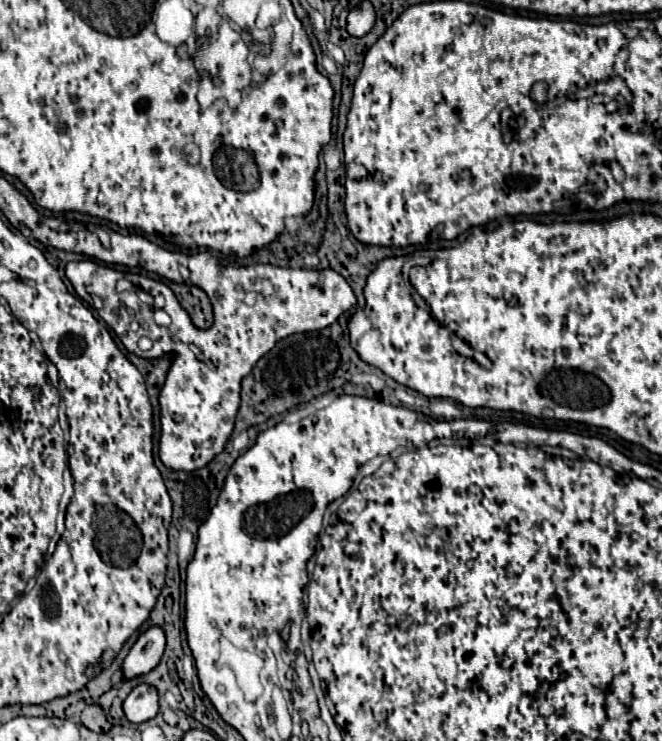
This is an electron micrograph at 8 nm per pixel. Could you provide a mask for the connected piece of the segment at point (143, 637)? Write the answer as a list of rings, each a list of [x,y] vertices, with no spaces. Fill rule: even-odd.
[[[153,625],[145,633],[141,633],[135,645],[131,647],[129,655],[123,661],[123,675],[131,679],[149,673],[161,661],[163,651],[165,651],[165,633],[161,627]]]

